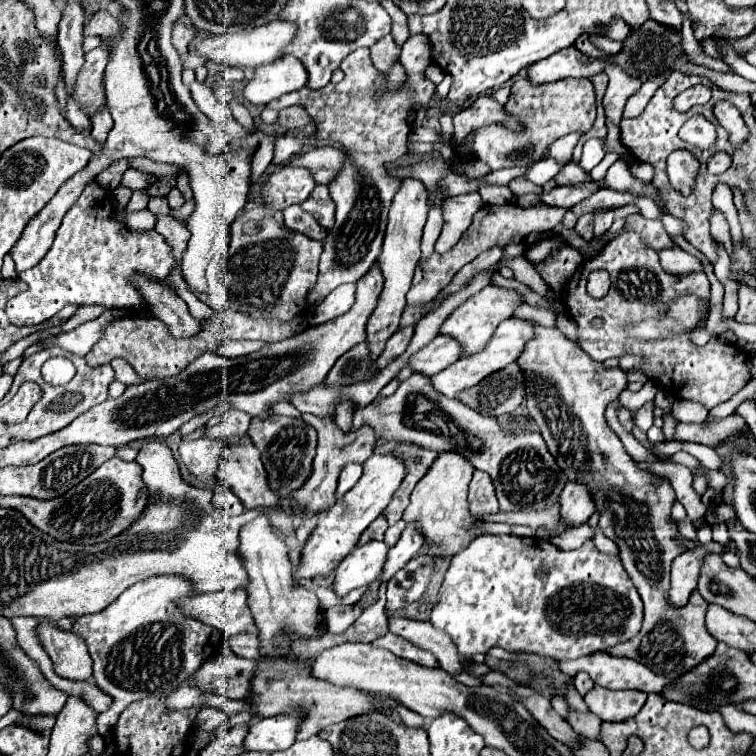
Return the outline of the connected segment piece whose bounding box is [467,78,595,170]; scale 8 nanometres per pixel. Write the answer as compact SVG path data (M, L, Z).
M521 78L513 84L513 92L505 108L509 114L519 116L525 122L527 130L509 132L499 124L491 124L477 130L467 140L467 146L475 152L479 160L487 162L491 170L499 170L507 166L525 166L533 160L533 156L541 156L557 138L575 130L587 132L593 126L593 118L595 118L593 84L587 78L567 78L553 84L531 86L527 78Z

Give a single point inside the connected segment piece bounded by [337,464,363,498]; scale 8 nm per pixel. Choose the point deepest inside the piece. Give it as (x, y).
(349, 476)

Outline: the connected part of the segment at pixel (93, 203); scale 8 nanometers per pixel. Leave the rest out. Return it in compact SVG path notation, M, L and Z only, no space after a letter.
M95 180L89 182L85 192L75 202L73 210L69 210L69 214L63 218L63 224L59 226L53 246L49 248L45 258L35 268L21 274L21 280L29 284L29 290L13 297L6 306L7 318L13 324L41 324L67 304L97 304L109 310L147 308L147 300L129 282L129 278L135 274L147 274L165 286L169 284L167 276L171 274L175 260L163 236L155 230L145 234L131 232L125 224L111 220L111 216L111 196Z

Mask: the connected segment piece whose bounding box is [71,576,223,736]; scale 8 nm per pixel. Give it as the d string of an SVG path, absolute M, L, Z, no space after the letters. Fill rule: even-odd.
M155 576L147 578L143 582L133 584L127 588L113 604L109 604L103 612L89 614L83 618L77 618L73 622L71 632L81 636L91 652L91 658L95 662L95 684L99 690L109 694L113 698L113 704L107 712L97 714L97 732L101 736L109 734L113 726L117 724L119 714L135 700L147 698L147 696L159 696L163 692L171 692L171 688L179 688L221 644L223 636L211 628L205 626L193 618L185 618L183 612L175 606L175 600L181 596L191 596L193 588L189 580L183 580L179 576Z

